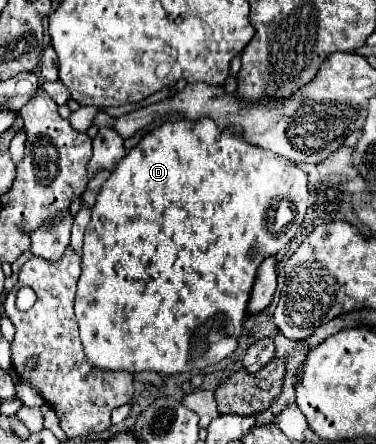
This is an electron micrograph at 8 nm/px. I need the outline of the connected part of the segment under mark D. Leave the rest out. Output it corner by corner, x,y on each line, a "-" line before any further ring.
202,118
198,122
188,122
188,120
166,122
160,128
146,134
144,140
120,160
112,176
100,188
98,200
92,206
92,220
84,234
82,274
76,286
74,314
80,328
80,340
84,346
86,360
100,370
126,370
132,374
136,372
182,374
190,370
204,370
206,366
230,356
238,348
238,340
242,336
242,324
248,314
248,300
258,266
264,262
264,258
278,254
284,248
284,244
294,238
302,222
304,204
300,204
300,214
298,214
298,210
294,210
298,208
298,204
292,202
292,196
308,196
308,178
298,166
286,164
272,152
248,144
244,138
238,136
238,132
232,130
220,132
210,118

